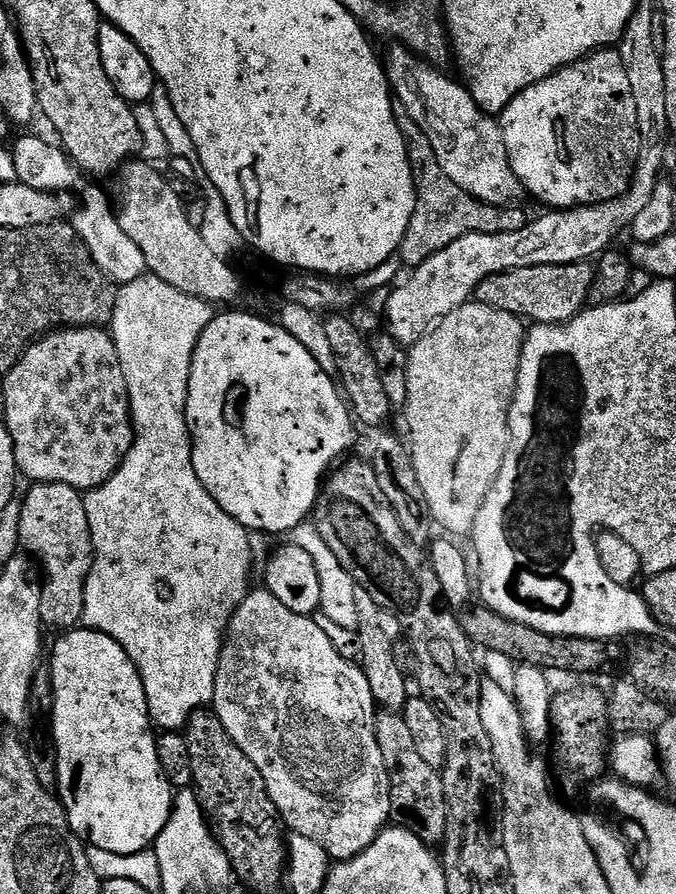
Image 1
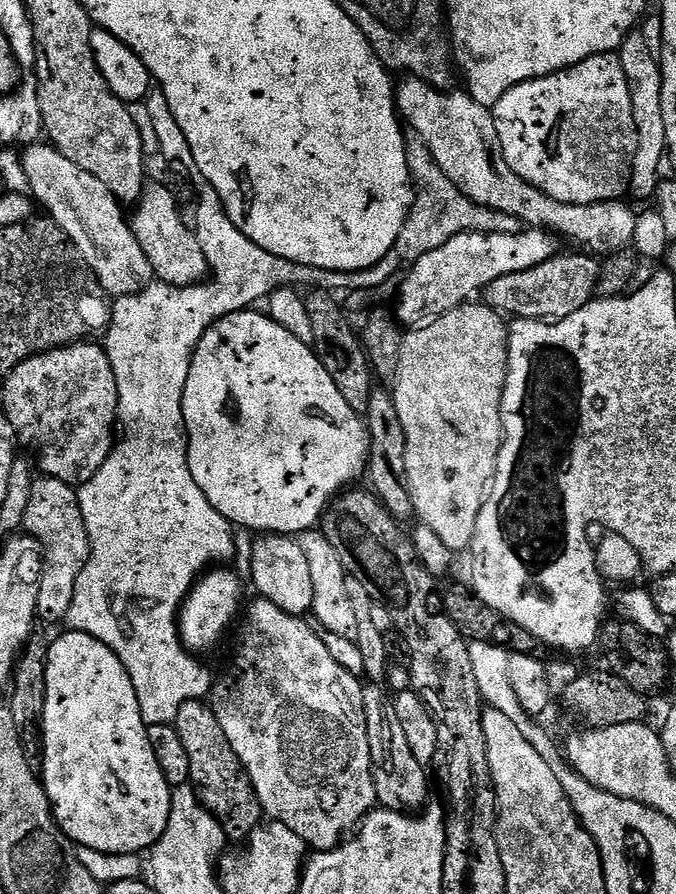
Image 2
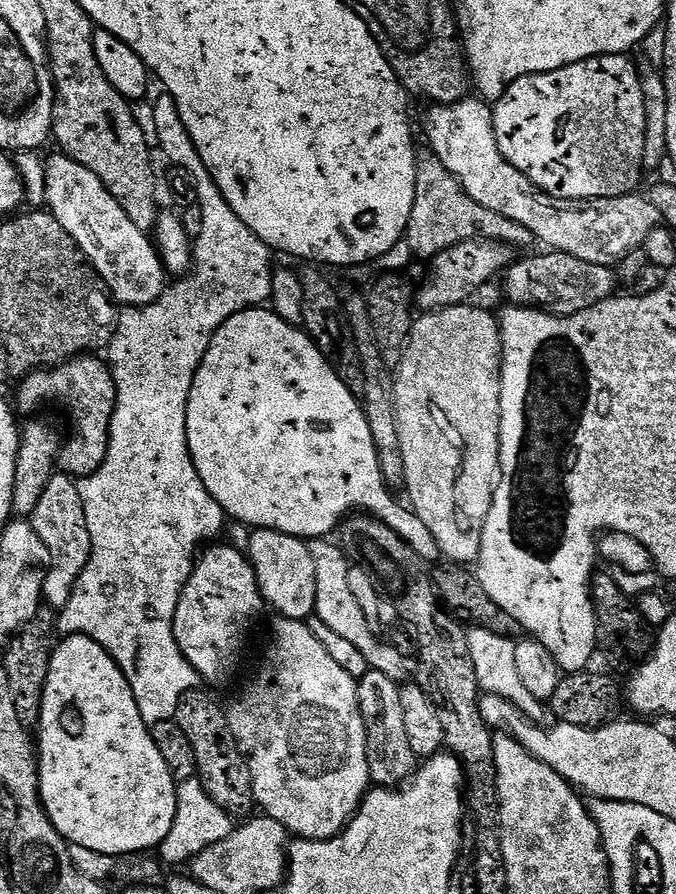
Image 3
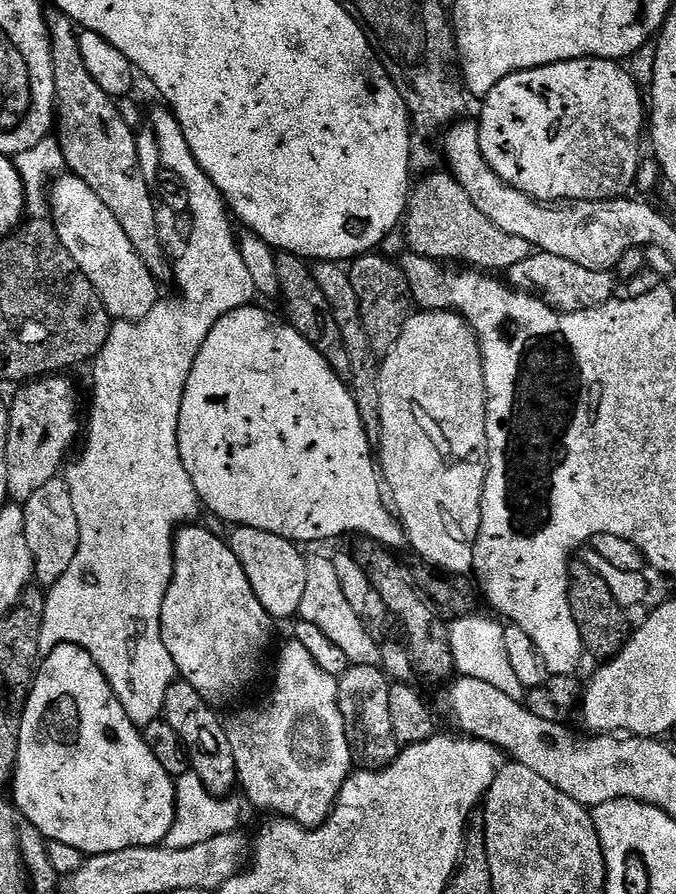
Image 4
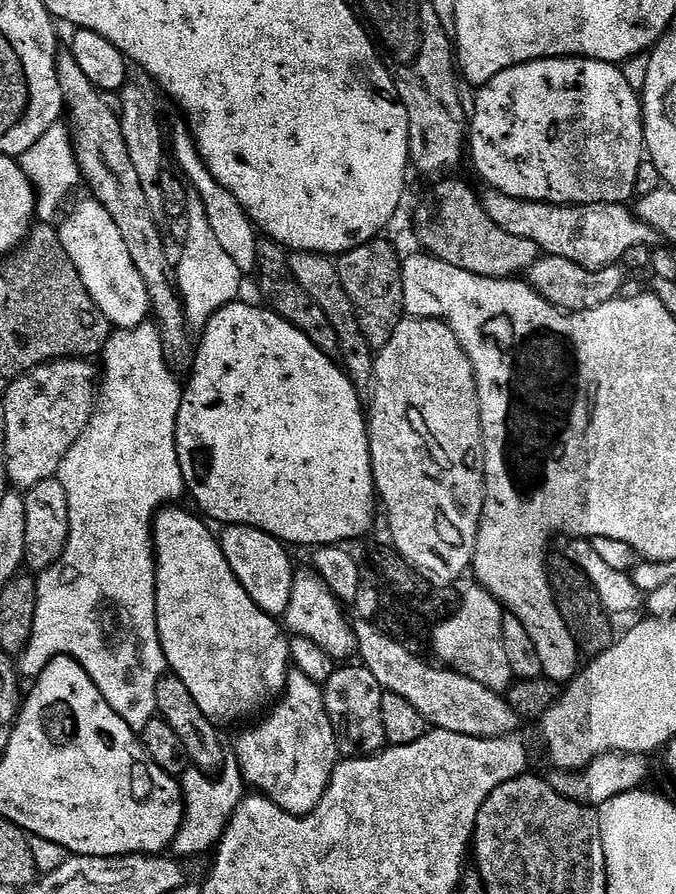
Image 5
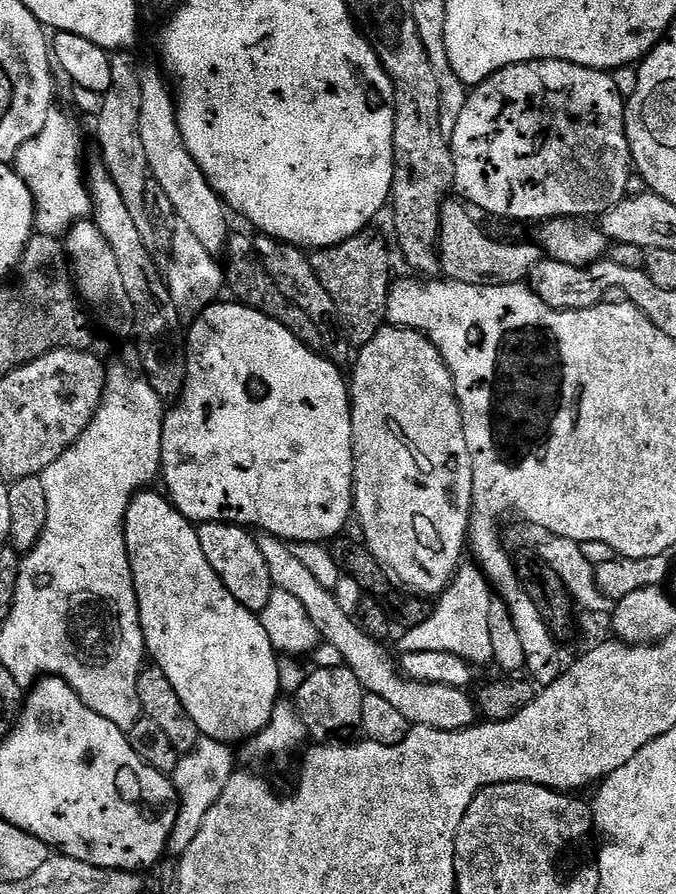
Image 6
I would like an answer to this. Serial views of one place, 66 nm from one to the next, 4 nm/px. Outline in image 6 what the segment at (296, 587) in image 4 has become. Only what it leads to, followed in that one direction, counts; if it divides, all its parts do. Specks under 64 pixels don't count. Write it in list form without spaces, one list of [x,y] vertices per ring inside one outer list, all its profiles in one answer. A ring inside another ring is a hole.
[[[208,522],[199,529],[200,540],[212,559],[216,572],[224,580],[224,585],[236,595],[247,608],[267,609],[274,593],[271,566],[262,554],[257,537],[247,527],[239,524]]]

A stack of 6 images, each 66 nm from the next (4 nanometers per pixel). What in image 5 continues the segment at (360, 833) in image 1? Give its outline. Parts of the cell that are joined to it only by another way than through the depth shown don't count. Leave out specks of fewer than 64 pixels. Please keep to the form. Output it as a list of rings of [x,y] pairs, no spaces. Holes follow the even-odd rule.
[[[289,671],[288,684],[264,718],[261,724],[246,729],[236,740],[240,772],[252,787],[249,789],[290,814],[309,816],[318,802],[322,802],[322,794],[328,788],[338,763],[338,737],[324,709],[321,685],[302,672]]]

